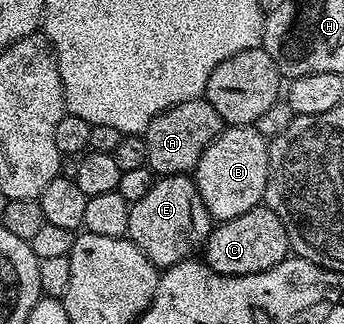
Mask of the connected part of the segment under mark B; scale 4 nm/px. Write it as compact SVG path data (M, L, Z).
M226 126L220 135L216 135L203 149L203 157L199 157L197 166L191 172L193 184L199 189L199 197L203 197L203 205L207 205L210 219L217 223L231 221L231 217L239 217L239 213L247 213L247 209L262 206L269 180L269 140L262 137L256 126Z

